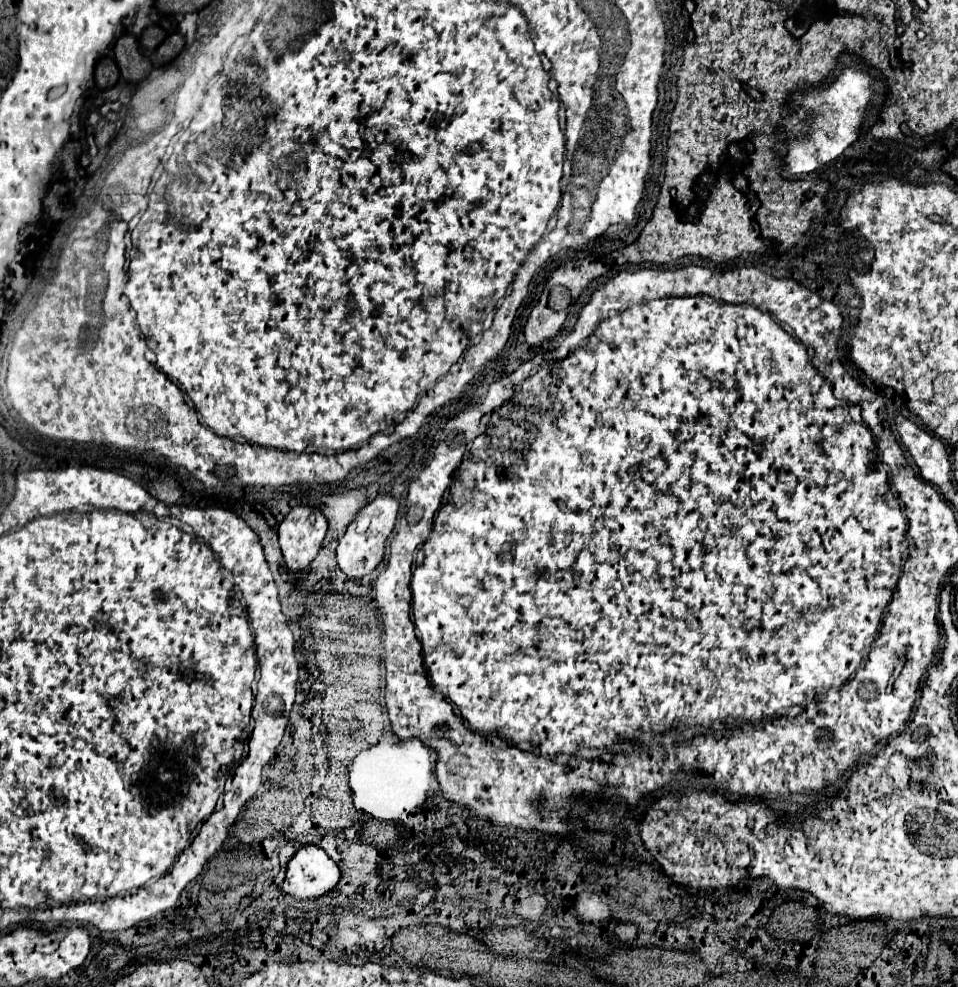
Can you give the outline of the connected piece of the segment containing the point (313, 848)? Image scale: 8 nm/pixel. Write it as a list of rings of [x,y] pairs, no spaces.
[[[314,843],[300,847],[288,861],[282,891],[296,899],[316,899],[340,881],[338,865]]]

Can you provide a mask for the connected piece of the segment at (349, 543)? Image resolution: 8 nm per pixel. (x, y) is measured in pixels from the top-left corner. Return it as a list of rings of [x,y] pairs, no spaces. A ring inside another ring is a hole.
[[[378,495],[374,501],[370,501],[366,507],[362,507],[356,513],[354,521],[348,525],[346,533],[340,537],[338,547],[336,547],[338,567],[348,577],[364,577],[364,575],[372,573],[378,567],[378,563],[384,557],[386,539],[388,539],[388,535],[394,529],[398,507],[400,507],[400,503],[394,497],[390,497],[390,495]]]

